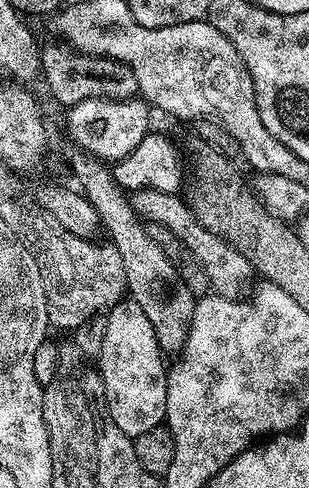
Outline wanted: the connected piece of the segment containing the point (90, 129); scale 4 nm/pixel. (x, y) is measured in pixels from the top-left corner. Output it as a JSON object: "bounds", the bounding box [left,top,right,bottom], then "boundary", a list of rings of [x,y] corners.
{"bounds":[68,98,150,162],"boundary":[[[143,98],[131,100],[87,100],[71,105],[68,112],[68,130],[77,140],[83,151],[97,156],[105,162],[115,162],[126,158],[138,142],[147,136],[150,131],[148,125],[148,112],[150,105]]]}

